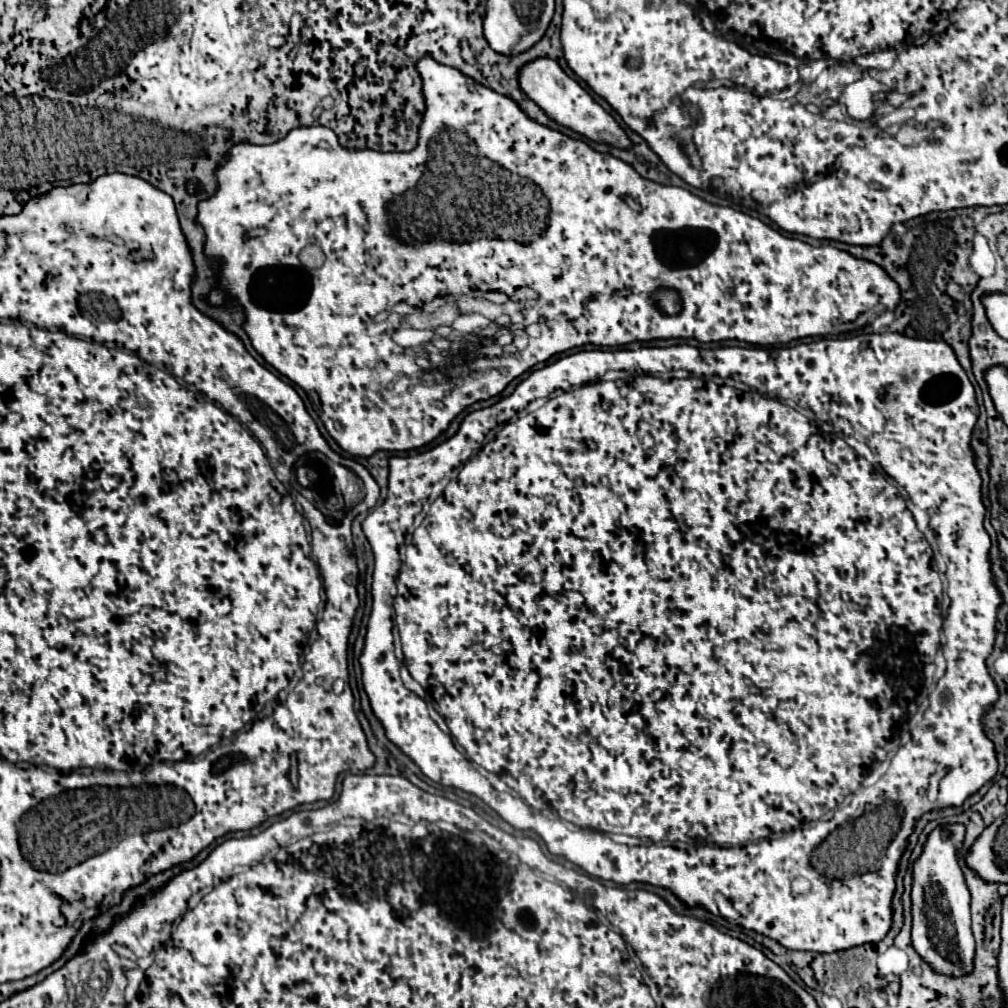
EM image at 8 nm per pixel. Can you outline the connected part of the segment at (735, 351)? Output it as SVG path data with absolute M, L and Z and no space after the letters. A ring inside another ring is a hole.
M863 334L863 336L851 336L851 338L841 338L841 340L835 340L835 338L823 338L823 340L817 340L817 342L809 342L809 344L797 344L797 346L787 346L787 348L775 348L775 358L773 358L773 356L771 356L771 354L769 354L769 352L767 352L767 350L765 350L765 348L741 348L741 346L735 346L735 347L733 347L733 346L725 346L725 347L718 347L718 348L716 348L716 349L704 349L704 350L700 350L700 349L699 349L699 348L697 348L697 347L695 347L695 346L669 346L669 348L659 348L659 347L650 347L650 346L648 346L648 347L647 347L647 346L641 346L641 347L640 347L640 348L638 348L638 349L636 349L636 350L616 350L616 351L603 351L603 350L594 350L594 351L580 351L580 352L578 352L578 353L575 353L575 354L572 354L572 355L569 355L569 356L566 356L566 357L564 357L564 358L561 358L561 359L559 359L559 360L557 360L557 361L556 361L556 362L554 362L554 363L552 363L552 364L549 364L549 365L546 365L546 366L545 366L545 367L544 367L544 368L542 368L542 369L540 369L540 370L538 370L538 371L534 371L534 372L532 372L532 373L531 373L531 375L530 375L530 376L529 376L529 377L528 377L528 378L527 378L527 379L526 379L526 380L524 380L524 381L523 381L523 382L521 382L521 383L520 383L520 384L519 384L519 385L518 385L518 386L517 386L517 387L516 387L516 389L515 389L515 390L514 390L514 391L513 391L513 393L512 393L512 394L511 394L511 395L510 395L510 396L509 396L509 398L503 398L503 400L499 400L499 402L497 402L497 404L493 404L493 405L492 405L492 406L489 406L489 408L481 408L481 409L479 409L479 410L475 410L475 412L471 412L471 414L467 414L467 416L465 416L465 420L463 420L463 422L461 422L461 426L459 426L459 430L457 430L457 432L455 432L455 436L451 436L451 438L449 438L449 440L445 440L445 442L441 442L441 444L439 444L439 446L435 446L435 448L431 448L431 450L427 450L427 452L419 452L419 454L415 454L415 456L391 456L391 458L389 458L389 492L387 492L387 498L385 498L385 502L383 502L383 504L381 504L381 506L379 506L379 508L375 508L375 510L373 510L373 512L371 512L371 514L369 514L369 516L367 516L367 518L365 518L365 520L363 520L363 524L361 524L361 526L363 526L363 532L365 532L365 536L367 536L367 540L369 540L369 544L371 544L371 548L373 548L373 554L375 554L375 572L373 572L373 586L371 586L371 588L373 588L373 590L371 590L371 594L373 594L373 612L371 612L371 618L369 618L369 626L367 626L367 636L365 636L365 650L363 650L363 654L361 654L361 658L359 658L359 662L361 662L361 668L363 668L363 688L365 688L365 692L367 692L367 696L369 696L369 700L371 700L371 708L373 708L373 712L375 712L375 716L377 716L377 718L379 718L379 720L381 720L381 724L383 724L383 728L385 728L385 732L387 732L387 738L389 738L389 740L391 740L391 742L395 742L395 744L397 744L397 746L399 746L399 748L401 748L401 750L403 750L403 752L405 752L405 754L407 754L407 756L409 756L409 758L411 758L411 760L413 760L413 762L415 762L415 764L417 764L417 766L419 766L419 768L421 768L421 772L423 772L423 774L425 774L425 776L429 776L429 778L431 778L431 780L433 780L433 782L439 782L439 784L443 784L443 786L455 786L455 788L459 788L459 790L463 790L463 792L467 792L467 794L473 794L473 796L477 796L477 798L481 798L481 800L483 800L483 802L485 802L485 804L487 804L487 806L491 806L491 808L493 808L493 810L495 810L495 812L497 812L497 814L499 814L499 816L501 816L501 818L503 818L503 820L507 820L507 822L509 822L509 824L511 824L511 826L515 826L515 828L519 828L519 830L535 830L535 832L539 832L539 836L541 836L541 838L543 838L543 840L545 840L545 844L547 844L547 848L549 848L549 852L551 852L551 854L559 854L559 856L565 856L565 858L567 858L567 860L569 860L569 862L573 862L573 864L577 864L577 866L581 866L581 868L583 868L583 870L585 870L585 872L589 872L589 874L591 874L591 876L599 876L599 878L605 878L605 880L613 880L613 882L617 882L617 884L629 884L629 882L649 882L649 884L653 884L653 886L663 886L663 888L669 888L669 890L671 890L671 892L673 892L673 894L675 894L675 896L679 896L679 898L681 898L681 900L683 900L683 902L685 902L685 904L687 904L687 906L695 906L695 904L699 904L699 906L703 906L703 908L707 908L707 910L709 910L709 912L713 912L713 914L717 914L717 904L715 904L715 894L717 894L717 892L721 892L721 894L725 894L725 896L727 896L727 898L729 898L729 900L731 900L731 902L733 902L733 906L735 906L735 908L737 908L737 910L739 910L739 912L741 912L741 918L739 918L739 924L741 924L741 926L743 926L743 928L749 928L749 930L755 930L755 932L759 932L759 934L763 934L763 936L769 936L769 938L773 938L773 940L777 940L777 942L779 942L779 944L781 944L781 946L785 946L785 948L791 948L791 950L813 950L813 952L839 952L839 950L849 950L849 948L855 948L855 946L863 946L863 944L875 944L875 942L879 942L879 940L883 940L883 938L885 938L885 936L887 936L887 932L889 932L889 930L891 930L891 924L893 924L893 894L895 894L895 876L897 876L897 864L899 864L899 860L901 860L901 856L903 856L903 852L905 852L905 848L907 848L907 844L909 844L909 836L911 836L911 832L913 832L913 828L915 828L915 822L917 822L917 820L919 820L919 818L921 818L921 816L923 816L923 814L925 814L925 812L931 812L931 810L941 810L941 808L949 808L949 806L961 806L961 804L963 804L963 802L965 802L965 800L967 800L967 798L969 798L969 796L971 796L971 794L975 794L975 792L977 792L977 790L979 790L979 788L981 788L981 786L983 786L983 784L985 784L985 782L989 782L989 780L991 780L991 778L993 778L993 776L995 776L995 774L997 774L997 752L995 752L995 746L993 746L993 742L991 742L991 740L989 740L989 738L987 738L987 734L985 734L985 730L983 730L983 716L985 716L985 714L987 714L987 712L989 712L989 710L991 710L991 708L993 708L993 704L995 704L995 702L997 702L997 698L999 698L999 690L997 690L997 684L995 684L995 680L993 680L993 678L991 678L991 674L989 674L989 670L987 670L987 666L985 666L985 660L987 660L987 656L989 656L989 654L991 654L991 652L993 652L993 644L995 644L995 634L997 634L997 632L995 632L995 624L997 624L997 610L999 610L999 606L1001 606L1001 604L1003 604L1003 596L1001 596L1001 592L999 592L999 588L997 588L997 586L995 586L995 580L993 580L993 572L991 572L991 562L989 562L989 548L991 548L991 538L989 538L989 534L985 534L985 528L983 528L983 520L985 520L985 506L983 506L983 500L981 500L981 484L983 484L983 480L981 480L981 474L979 474L979 470L977 470L977 466L975 466L975 452L973 452L973 448L971 448L971 434L973 434L973 426L975 426L975 422L977 422L977 418L979 418L979 406L977 406L977 398L975 398L975 388L973 388L973 384L971 384L971 380L969 380L969 376L967 376L967 372L965 372L965 370L963 370L963 366L961 366L961 364L959 364L959 360L957 360L957 356L955 356L955 352L953 352L953 348L951 348L951 346L949 346L949 344L947 344L947 342L937 342L937 340L921 340L921 338L909 338L909 336L903 336L903 334L867 334L867 336L865 336L865 334ZM610 370L623 370L623 371L631 371L631 372L634 372L634 373L637 373L637 372L638 372L638 373L639 373L639 374L640 374L640 375L642 375L642 374L643 374L643 376L627 376L627 378L621 378L621 380L615 380L615 382L605 382L605 380L597 380L597 378L599 378L599 379L600 379L600 378L602 378L602 377L603 377L603 376L604 376L604 375L605 375L605 373L606 373L606 372L607 372L607 371L610 371ZM713 374L717 374L717 376L723 376L723 378L731 378L731 380L737 380L737 382L745 382L745 384L747 384L747 388L751 388L751 390L745 390L745 392L741 392L741 390L737 390L737 388L733 388L733 386L719 386L719 384L715 384L715 382L711 382L711 380L707 380L707 378L709 378L709 376L713 376ZM556 390L563 390L563 392L561 392L561 394L559 394L559 396L550 396L550 395L551 395L551 394L552 394L552 393L554 393L554 392L555 392L555 391L556 391ZM537 398L549 398L549 400L547 400L547 402L545 402L545 404L543 404L543 406L539 406L539 408L537 408L537 410L529 410L529 408L527 408L527 406L529 406L529 404L531 404L531 402L533 402L533 401L534 401L534 400L535 400L535 399L537 399ZM779 398L783 398L783 400L793 400L793 402L797 402L797 404L799 404L799 406L803 406L803 408L811 408L811 410L813 410L813 412L815 412L815 414L817 414L817 416L819 416L819 418L821 418L821 420L825 420L825 422L829 422L829 424L831 424L831 426L833 426L833 428L835 428L835 432L837 432L837 434L835 434L835 432L827 432L827 430L823 430L823 428L821 428L821 426L819 426L819 422L817 422L817 424L815 424L815 422L813 422L813 420L811 420L811 418L807 418L807 416L803 416L803 414L801 414L801 412L797 412L797 410L795 410L795 408L791 408L791 406L787 406L787 404L783 404L783 402L779 402ZM851 434L859 434L859 436L863 436L863 440L865 440L865 442L867 442L867 444L869 444L869 448L871 448L871 452L873 452L873 456L875 456L875 462L877 462L877 464L881 464L881 466L883 466L883 468L885 468L885 472L887 472L887 474L889 474L889 476L891 476L891 478L895 478L895 480L897 480L897 482L899 482L899 484L901 484L901 486L903 486L903 488L905 488L905 490L907 490L907 494L909 494L909 497L908 497L908 500L906 500L906 505L907 505L907 506L905 506L905 500L903 500L903 498L901 498L901 494L899 494L899 490L897 490L897 488L895 488L895 482L893 482L893 480L891 480L891 478L889 478L889 476L887 476L887 474L885 474L885 472L883 472L883 470L881 470L881 472L879 472L879 468L877 468L877 466L873 466L873 464L869 464L869 462L867 462L867 460L865 460L865 458L863 458L863 456L859 456L859 454L857 454L857 452L855 452L855 450L853 450L853 448L851 448L851 446L849 446L849 444L847 444L847 442L845 442L845 440L843 440L843 438L841 438L841 436L851 436ZM455 472L457 472L457 476L455 476L455 478L451 478L451 482L449 482L449 484L447 484L447 486L445 486L445 488L443 488L443 492L441 492L441 496L439 496L439 498L437 498L437 500L433 500L433 502L427 502L427 500L429 500L429 494L431 494L431 488L433 488L433 486L435 486L435 484L437 484L437 482L439 482L439 480L443 480L443 478L445 478L445 476L449 476L449 474L455 474ZM419 512L423 512L423 520L421 520L421 524L419 524L419 526L417 526L417 528L415 528L415 532L413 532L413 538L411 538L411 542L409 542L409 546L407 546L407 550L405 550L405 562L401 562L401 560L400 560L400 555L399 555L399 546L401 546L401 544L403 544L403 538L405 538L405 534L407 534L407 530L409 530L409 528L411 528L411 526L413 526L413 520L415 520L415 516L417 516L417 514L419 514ZM933 550L937 550L937 551L938 551L938 550L939 550L939 552L941 552L941 554L943 554L943 556L947 556L947 580L949 580L949 596L951 596L951 606L949 606L949 616L947 616L947 618L945 618L945 622L943 622L943 618L941 618L941 610L939 610L939 600L941 600L941 580L939 580L939 570L937 570L937 564L935 564L935 560L933 560ZM394 613L395 613L395 617L394 617L394 623L395 623L395 626L396 626L396 627L397 627L397 628L398 628L398 631L399 631L399 634L400 634L400 639L401 639L401 646L403 646L403 654L405 654L405 666L407 666L407 670L409 670L409 672L411 672L411 676L413 676L413 678L415 678L415 680L417 680L417 682L419 682L419 684L421 684L421 686L423 686L423 688L425 688L425 692L427 692L427 694L429 694L429 698L431 698L431 700L433 700L433 702L435 702L435 710L437 710L437 712L439 712L439 714L441 714L441 716L443 716L443 720L445 720L445 722L447 722L447 726L449 726L449 730L451 730L451 734L453 734L453 736L455 736L455 740L457 740L457 742L459 742L459 746L461 746L461 748L463 748L463 750L465 750L465 752L467 752L467 756L469 756L469 758L471 758L471 760L473 760L473 762L475 762L475 764L479 764L479 766L481 766L481 768L485 768L485 770L489 770L489 772L488 772L488 780L487 780L487 778L485 778L485 776L481 776L481 774L479 774L479 770L477 770L477 768L475 768L475 764L473 764L473 762L469 762L469 758L463 758L463 754L461 754L461 752L459 752L459 750L457 750L457 748L455 748L455 744L453 744L453 740L451 740L451 738L447 738L447 734L445 734L445 732L443 732L443 730L441 730L441 728L439 728L439 726L437 726L437 724L435 724L435 722L433 722L433 718L431 718L431 716L429 716L429 712L427 712L427 710L425 710L425 700L421 700L421 698L419 698L419 696L417 696L417 694L413 694L413 692L411 692L411 690L407 690L407 688L405 688L405 684L403 684L403 680L401 680L401 674L400 674L400 662L399 662L399 661L398 661L398 660L397 660L397 658L396 658L396 656L395 656L395 652L394 652L394 643L393 643L393 641L394 641L394 639L393 639L393 634L392 634L392 631L393 631L393 627L394 627L394 623L393 623L393 615L394 615ZM941 624L943 624L943 632L945 632L945 638L947 638L947 642L945 642L945 646L943 646L943 656L945 656L945 660L947 660L947 670L945 670L945 676L943 676L943 678L941 678L941 680L939 680L939 682L937 682L937 690L935 690L935 692L933 692L933 694L931 694L931 696L929 696L929 708L927 708L927 712L925 712L925 716L923 716L923 720L921 720L921 722L919 722L919 724L917 724L917 728L913 728L913 730L911 730L911 742L909 742L909 744L905 744L905 746L901 746L901 748L899 748L899 744L901 744L901 738L903 738L903 734L909 734L909 726L911 726L911 724L909 724L909 722L911 722L911 720L913 720L913 716L915 716L915 714L917 714L917 710L919 710L919 708L921 708L921 704L923 704L923 702L925 702L925 700L927 700L927 688L929 688L929 686L931 686L931 682L933 682L933 672L935 672L935 664L933 664L933 660L935 660L935 654L937 654L937 650L939 650L939 646L941 646L941 638L939 638L939 630L941 630ZM887 648L889 648L889 650L891 650L891 652L893 652L893 654L889 654L889 656L890 656L890 658L889 658L889 656L888 656L888 655L887 655L887 654L886 654L886 652L885 652L885 651L886 651L886 649L887 649ZM885 658L887 658L887 664L889 664L889 660L891 660L891 664L893 664L893 666L889 666L889 668L883 668L883 680L881 680L881 682L877 682L877 680L875 680L875 682L873 682L873 679L874 679L874 662L875 662L875 664L877 664L877 662L879 662L879 664L885 664ZM895 748L899 748L899 752L897 752L897 754L895 754L895 756L893 756L893 760L891 760L891 766L889 766L889 770L887 770L887 772L885 772L885 774L883 774L883 776L881 776L881 780L879 780L879 782L877 782L877 784L873 784L873 786L869 786L869 788L859 788L859 786L861 786L861 782L863 782L863 778L865 778L865 776L869 776L869 772L871 772L871 768L873 768L873 764L877 764L877 762L881 762L881 760L885 760L885 758L887 758L887 754L889 754L889 752L891 752L891 750L895 750ZM943 770L945 770L945 772L947 772L947 774L945 774L945 778L943 778L943 780L941 780L941 782L939 782L939 792L937 792L937 804L931 804L931 798L929 798L929 782L931 782L931 776L933 776L933 774L935 774L935 772L943 772ZM506 782L507 782L507 784L509 784L509 786L511 786L511 788L513 788L513 790L514 790L514 791L516 791L516 792L517 792L517 795L516 795L516 793L513 793L513 794L509 794L509 792L507 792L507 791L509 791L509 790L512 790L512 789L511 789L511 788L510 788L510 787L509 787L509 786L508 786L508 785L507 785L507 784L506 784ZM849 794L853 794L853 798L859 798L859 816L857 816L857 814L855 814L855 812L853 812L853 820L855 820L855 818L859 818L859 822L851 822L851 820L849 820L849 818L845 818L845 808L837 808L837 806L839 806L839 804L841 804L841 802L843 802L843 800L845 800L845 798L847 798L847 796L849 796ZM887 800L891 800L891 802L895 802L895 804L897 804L897 806L899 806L899 808L901 808L901 810L903 810L903 816L901 816L901 818L899 818L899 816L897 816L897 814L895 814L895 816L893 816L893 814L889 814L889 812L879 812L879 806L881 806L881 804L883 804L883 802L887 802ZM657 842L689 842L689 846L687 846L687 848L685 848L685 850L683 850L683 848L671 848L671 845L664 845L664 846L659 846L659 845L657 845ZM797 878L805 878L805 880L807 880L807 882L809 882L809 890L807 890L807 892L803 892L803 894L801 894L801 892L795 892L795 890L793 890L793 880L797 880Z

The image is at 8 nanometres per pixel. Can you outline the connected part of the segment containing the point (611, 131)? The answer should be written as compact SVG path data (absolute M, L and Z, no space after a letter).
M537 58L531 64L525 64L519 74L519 84L521 84L521 90L559 126L571 128L573 132L579 132L593 142L609 144L615 148L631 148L631 140L627 132L615 122L615 118L603 106L599 106L593 100L593 96L579 86L579 82L569 78L555 60Z

